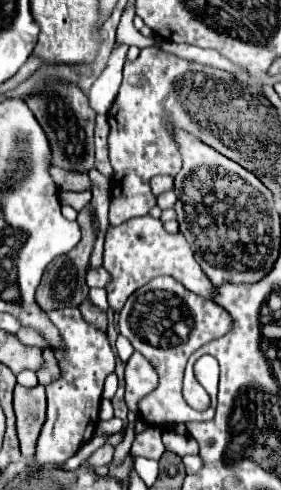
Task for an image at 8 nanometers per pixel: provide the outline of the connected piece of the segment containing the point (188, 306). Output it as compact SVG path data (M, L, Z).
M156 277L136 293L132 293L120 311L120 333L130 339L132 347L140 351L156 369L160 383L138 403L140 417L152 427L162 427L166 423L188 423L188 421L210 421L216 411L218 379L202 379L202 387L212 395L212 405L208 411L194 411L182 399L182 375L188 357L202 345L230 333L232 317L214 301L206 301L196 293L188 291L174 277Z

